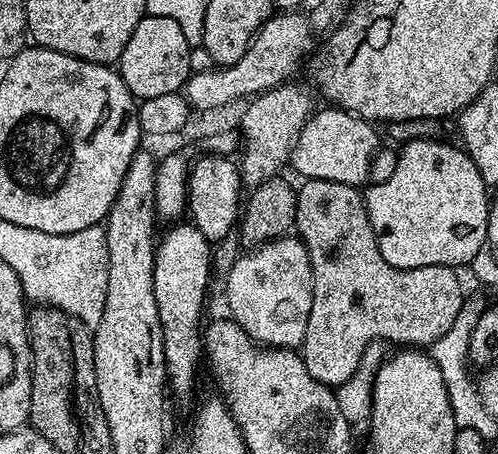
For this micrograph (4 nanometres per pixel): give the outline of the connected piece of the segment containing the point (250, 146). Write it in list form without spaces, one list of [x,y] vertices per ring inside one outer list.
[[[282,84],[261,93],[248,103],[250,105],[245,110],[242,109],[239,128],[243,156],[239,159],[239,167],[242,183],[246,187],[254,188],[274,179],[284,164],[286,167],[303,126],[312,116],[315,106],[312,106],[310,96],[303,89],[291,85]]]

